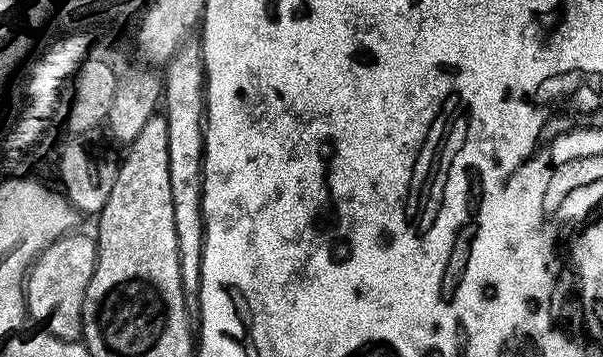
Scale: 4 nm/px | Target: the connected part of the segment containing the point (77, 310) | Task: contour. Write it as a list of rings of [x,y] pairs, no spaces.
[[[70,234],[49,244],[47,250],[37,257],[36,263],[27,277],[25,284],[25,305],[28,317],[43,326],[44,331],[50,336],[60,340],[80,341],[83,336],[83,323],[81,320],[81,307],[85,305],[85,291],[91,282],[92,275],[95,274],[97,266],[97,241],[92,235],[77,236]]]

